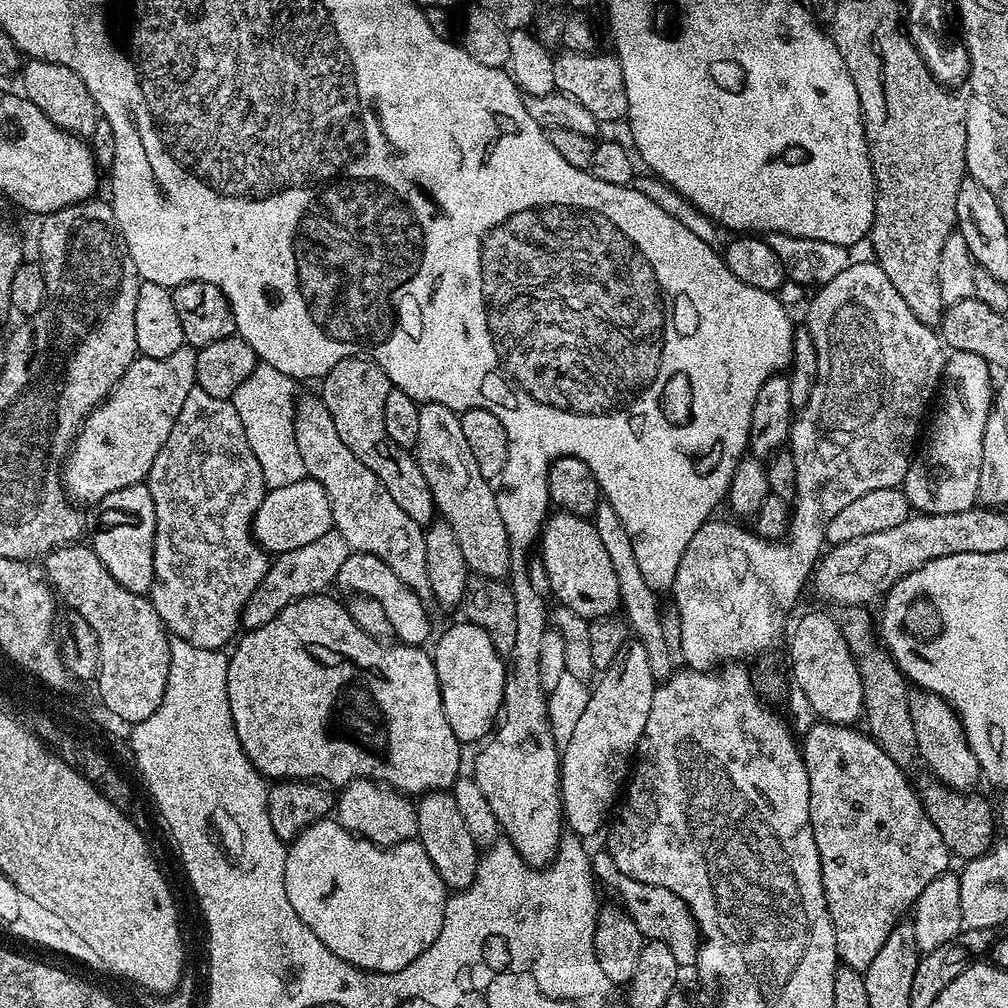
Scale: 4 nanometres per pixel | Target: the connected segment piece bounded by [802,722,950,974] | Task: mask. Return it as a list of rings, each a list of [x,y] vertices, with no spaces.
[[[816,722],[816,725],[805,734],[804,740],[802,736],[802,755],[810,782],[810,822],[812,823],[814,842],[818,846],[824,897],[828,903],[828,913],[832,916],[832,925],[836,928],[836,955],[843,967],[845,964],[846,967],[853,968],[857,974],[860,974],[868,969],[870,962],[874,962],[874,958],[880,953],[884,943],[888,941],[889,936],[893,935],[892,923],[895,922],[896,915],[904,911],[907,913],[915,905],[926,885],[934,877],[941,876],[944,872],[949,871],[950,853],[948,847],[942,842],[942,834],[938,834],[934,822],[927,817],[917,789],[915,787],[912,789],[911,782],[904,777],[905,769],[896,764],[894,758],[890,758],[890,754],[883,752],[871,736],[865,734],[861,729],[860,733],[858,729],[859,727],[846,724]]]

